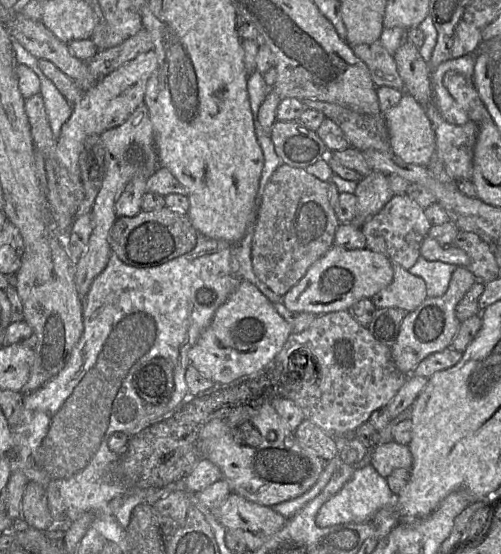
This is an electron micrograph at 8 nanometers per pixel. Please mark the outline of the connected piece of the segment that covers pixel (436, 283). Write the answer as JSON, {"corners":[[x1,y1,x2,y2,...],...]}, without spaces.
{"corners":[[420,256,415,265,408,271,412,275,424,280,427,297,436,298,446,293,452,274,456,268,453,264,441,261,428,261]]}

